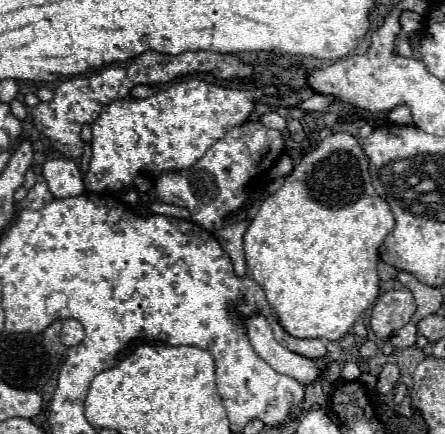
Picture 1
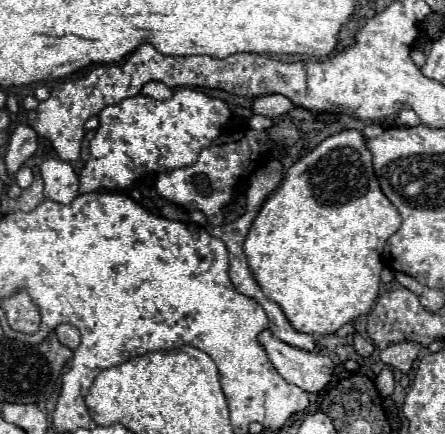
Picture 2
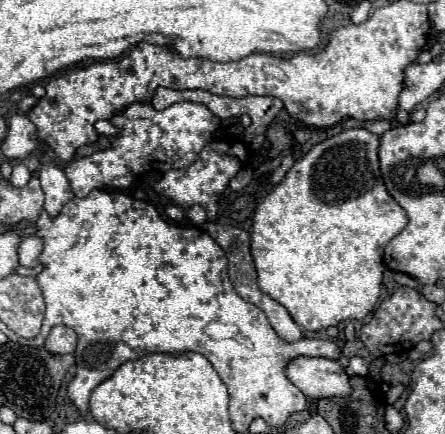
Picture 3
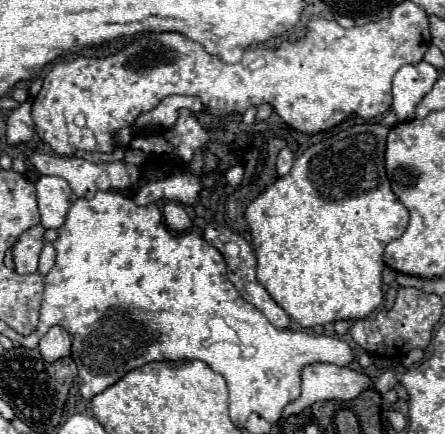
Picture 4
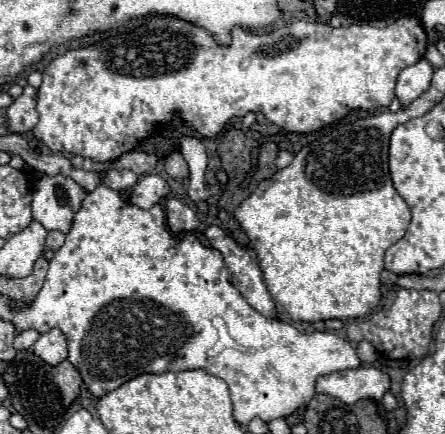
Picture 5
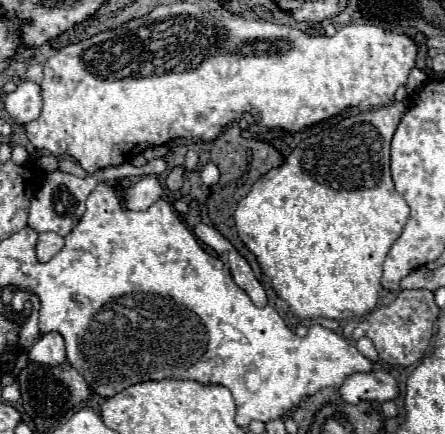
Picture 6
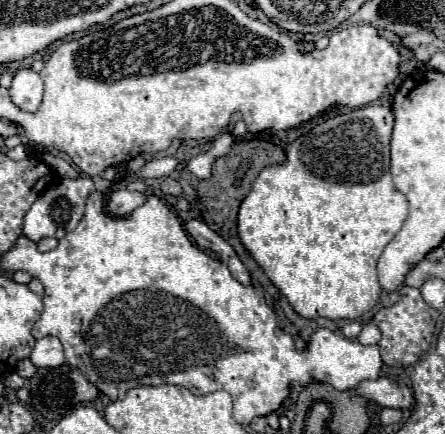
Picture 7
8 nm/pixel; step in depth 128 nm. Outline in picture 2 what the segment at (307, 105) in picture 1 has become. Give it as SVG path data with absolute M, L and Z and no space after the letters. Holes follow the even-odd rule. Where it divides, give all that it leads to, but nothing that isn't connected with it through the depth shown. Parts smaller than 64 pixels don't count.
M270 94L270 96L256 98L252 108L254 108L256 114L268 116L268 118L276 118L276 116L282 116L282 114L290 112L296 106L286 96L282 96L282 94Z

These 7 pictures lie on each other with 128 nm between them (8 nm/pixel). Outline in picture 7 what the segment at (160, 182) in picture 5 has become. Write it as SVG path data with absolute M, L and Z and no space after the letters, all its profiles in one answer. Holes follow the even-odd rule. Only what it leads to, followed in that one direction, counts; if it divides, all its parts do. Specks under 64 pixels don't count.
M146 186L146 192L130 192L130 190L116 190L110 194L108 198L108 206L106 210L112 216L126 216L130 214L134 208L142 206L150 196L154 194L152 186ZM134 194L134 196L132 196ZM134 206L134 208L132 208Z

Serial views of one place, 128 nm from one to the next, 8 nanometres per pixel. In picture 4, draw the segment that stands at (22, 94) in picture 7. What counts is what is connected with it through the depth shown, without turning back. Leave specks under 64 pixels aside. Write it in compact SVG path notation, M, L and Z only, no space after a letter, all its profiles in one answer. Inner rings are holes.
M24 102L8 116L6 140L8 144L16 146L16 144L26 144L32 136L34 136L34 122L30 116L30 102Z

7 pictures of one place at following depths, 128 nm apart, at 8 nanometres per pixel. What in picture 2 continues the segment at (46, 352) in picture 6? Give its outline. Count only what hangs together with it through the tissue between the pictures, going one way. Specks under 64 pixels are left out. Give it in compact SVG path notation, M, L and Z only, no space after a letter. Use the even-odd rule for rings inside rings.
M60 324L56 328L56 334L58 334L58 340L68 346L70 350L76 350L80 346L80 330L72 324Z

